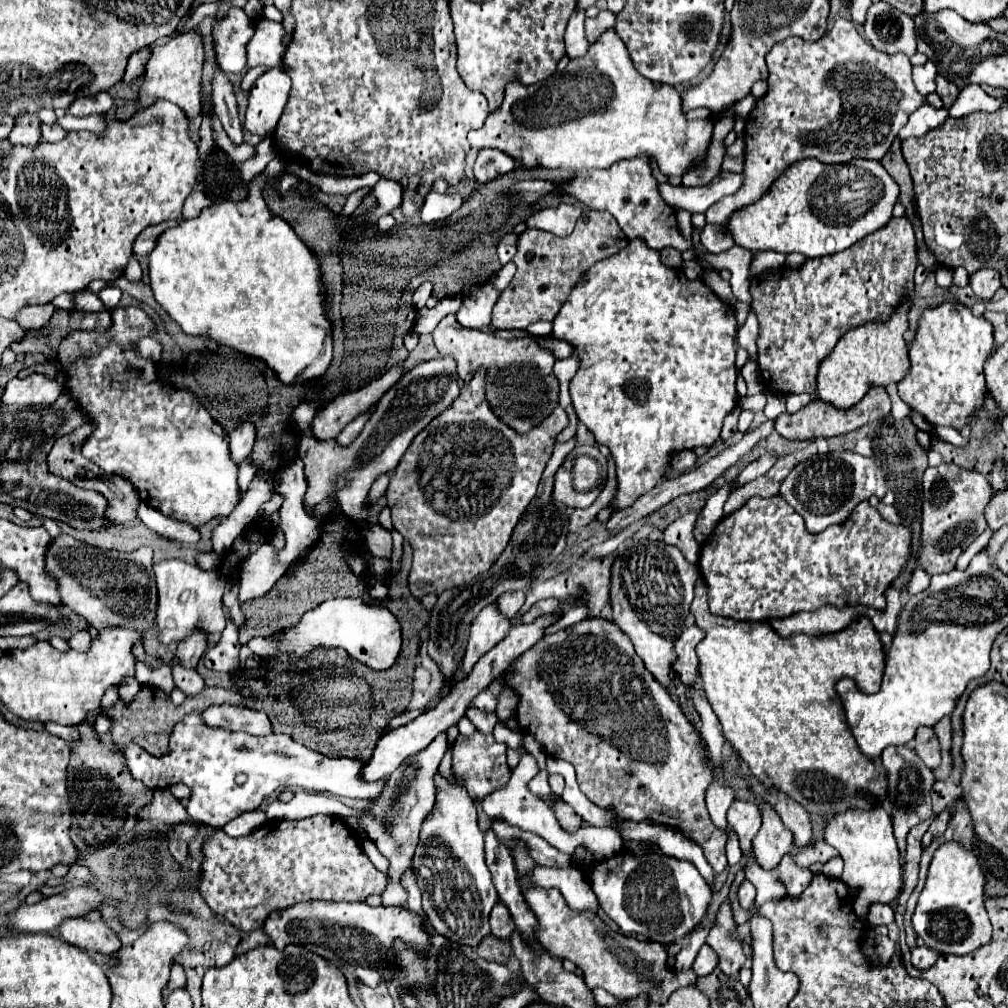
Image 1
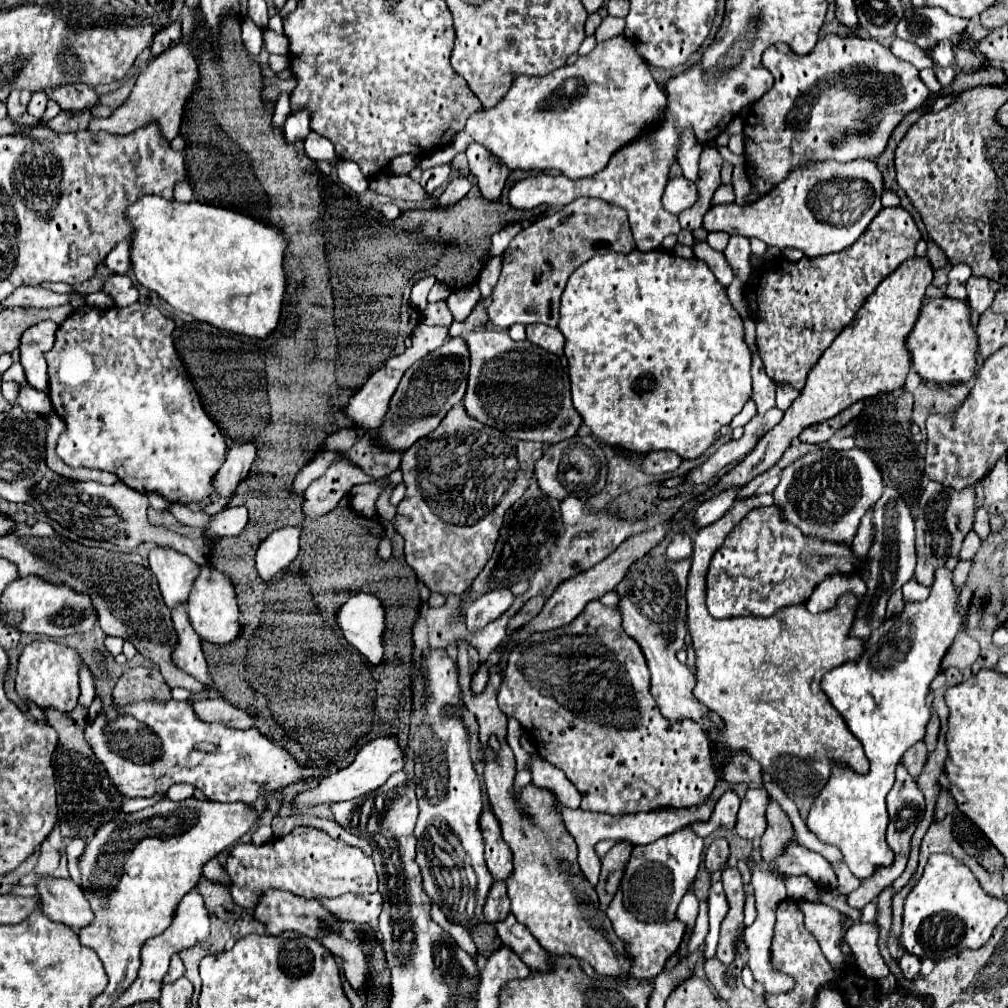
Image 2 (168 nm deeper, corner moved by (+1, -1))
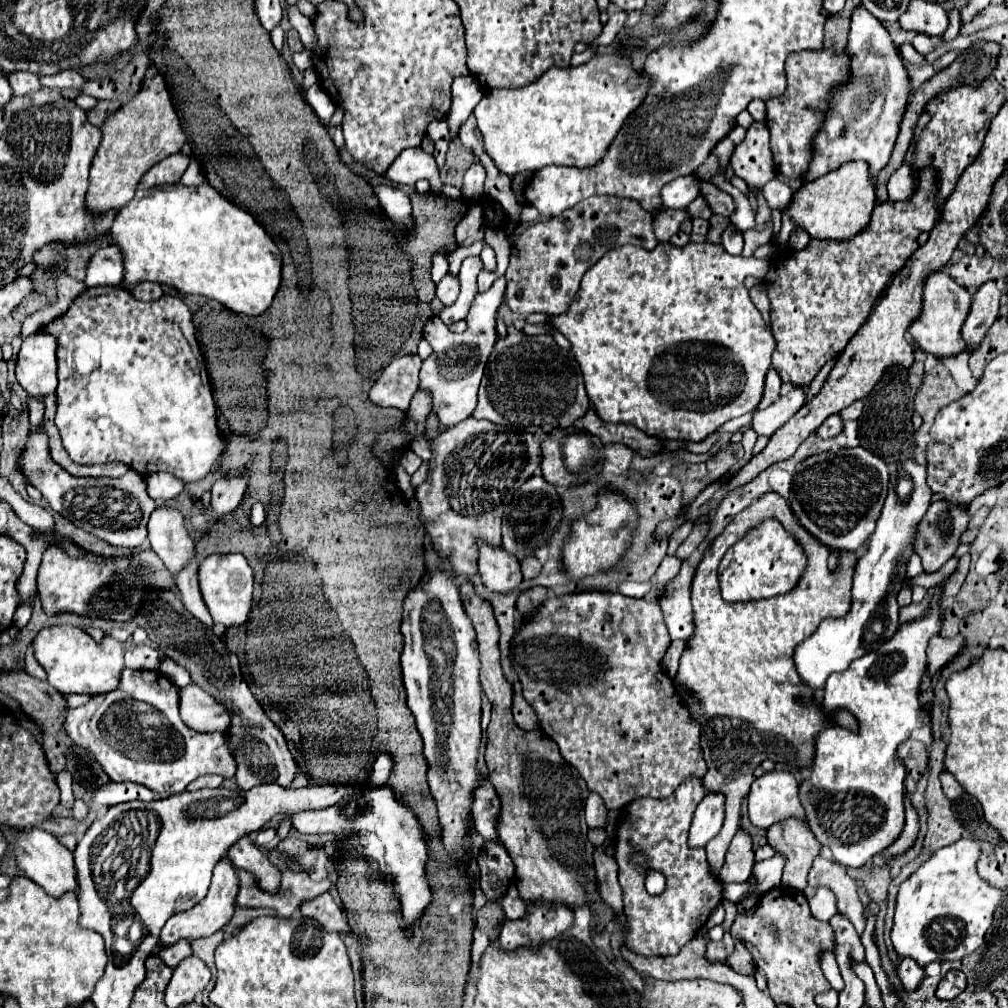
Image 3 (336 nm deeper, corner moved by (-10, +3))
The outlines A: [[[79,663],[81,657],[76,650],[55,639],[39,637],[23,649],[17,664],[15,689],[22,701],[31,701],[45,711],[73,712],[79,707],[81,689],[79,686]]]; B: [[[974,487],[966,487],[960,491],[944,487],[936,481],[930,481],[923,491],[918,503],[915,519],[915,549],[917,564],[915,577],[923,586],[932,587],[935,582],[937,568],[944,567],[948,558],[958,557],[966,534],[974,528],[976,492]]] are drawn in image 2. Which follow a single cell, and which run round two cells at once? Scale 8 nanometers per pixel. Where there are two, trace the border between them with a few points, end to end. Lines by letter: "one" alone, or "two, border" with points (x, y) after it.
A: one
B: one

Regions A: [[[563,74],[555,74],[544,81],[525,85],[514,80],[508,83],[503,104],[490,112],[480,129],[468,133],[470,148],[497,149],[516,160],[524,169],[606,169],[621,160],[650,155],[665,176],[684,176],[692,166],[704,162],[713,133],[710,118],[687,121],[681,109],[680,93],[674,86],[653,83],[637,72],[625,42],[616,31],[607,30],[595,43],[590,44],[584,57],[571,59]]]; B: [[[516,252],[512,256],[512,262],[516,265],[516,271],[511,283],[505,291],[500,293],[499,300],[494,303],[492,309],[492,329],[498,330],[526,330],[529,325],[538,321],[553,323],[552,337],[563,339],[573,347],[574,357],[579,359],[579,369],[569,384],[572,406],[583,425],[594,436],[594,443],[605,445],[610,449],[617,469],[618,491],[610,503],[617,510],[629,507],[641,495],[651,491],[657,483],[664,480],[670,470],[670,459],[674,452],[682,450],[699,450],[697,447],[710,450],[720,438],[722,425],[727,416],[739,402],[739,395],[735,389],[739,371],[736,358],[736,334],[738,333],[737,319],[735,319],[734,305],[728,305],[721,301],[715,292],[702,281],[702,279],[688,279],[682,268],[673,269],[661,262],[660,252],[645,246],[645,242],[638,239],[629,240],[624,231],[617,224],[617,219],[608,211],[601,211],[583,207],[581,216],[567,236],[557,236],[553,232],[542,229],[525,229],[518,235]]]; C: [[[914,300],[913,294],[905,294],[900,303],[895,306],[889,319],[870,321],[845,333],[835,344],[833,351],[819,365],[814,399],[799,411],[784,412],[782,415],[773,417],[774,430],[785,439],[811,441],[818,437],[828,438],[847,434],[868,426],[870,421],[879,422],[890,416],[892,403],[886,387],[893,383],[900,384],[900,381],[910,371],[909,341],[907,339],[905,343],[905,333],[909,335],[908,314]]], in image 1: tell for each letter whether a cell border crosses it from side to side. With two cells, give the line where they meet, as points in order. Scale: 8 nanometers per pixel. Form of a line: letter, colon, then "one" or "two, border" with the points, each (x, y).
A: one
B: two, border (630, 240), (621, 250), (597, 260), (581, 276), (581, 279), (565, 296), (552, 322)
C: two, border (885, 388), (873, 386), (859, 402), (847, 408), (836, 408), (814, 398)

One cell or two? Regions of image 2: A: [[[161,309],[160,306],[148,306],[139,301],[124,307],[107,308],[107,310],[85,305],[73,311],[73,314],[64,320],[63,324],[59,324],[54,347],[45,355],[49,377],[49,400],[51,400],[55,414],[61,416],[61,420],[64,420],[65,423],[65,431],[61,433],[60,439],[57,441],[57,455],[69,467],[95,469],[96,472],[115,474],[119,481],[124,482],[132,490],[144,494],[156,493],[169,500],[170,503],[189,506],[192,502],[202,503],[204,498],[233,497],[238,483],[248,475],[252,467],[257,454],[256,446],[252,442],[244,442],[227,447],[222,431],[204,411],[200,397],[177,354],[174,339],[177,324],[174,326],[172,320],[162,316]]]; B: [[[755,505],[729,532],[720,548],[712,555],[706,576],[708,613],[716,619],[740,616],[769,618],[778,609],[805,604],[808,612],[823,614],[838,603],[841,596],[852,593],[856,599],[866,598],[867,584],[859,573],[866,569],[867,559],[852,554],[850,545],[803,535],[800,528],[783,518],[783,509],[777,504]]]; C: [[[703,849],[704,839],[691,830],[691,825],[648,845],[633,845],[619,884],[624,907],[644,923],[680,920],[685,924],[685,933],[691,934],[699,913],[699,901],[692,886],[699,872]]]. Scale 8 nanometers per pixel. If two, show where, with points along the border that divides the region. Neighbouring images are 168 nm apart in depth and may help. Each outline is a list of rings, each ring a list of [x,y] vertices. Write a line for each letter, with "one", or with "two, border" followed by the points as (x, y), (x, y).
A: two, border (228, 448), (224, 460), (212, 477), (212, 486), (216, 490), (217, 497)
B: two, border (858, 574), (836, 574), (826, 577), (811, 592), (809, 600), (804, 603)
C: two, border (691, 891), (679, 902), (676, 909), (677, 918)

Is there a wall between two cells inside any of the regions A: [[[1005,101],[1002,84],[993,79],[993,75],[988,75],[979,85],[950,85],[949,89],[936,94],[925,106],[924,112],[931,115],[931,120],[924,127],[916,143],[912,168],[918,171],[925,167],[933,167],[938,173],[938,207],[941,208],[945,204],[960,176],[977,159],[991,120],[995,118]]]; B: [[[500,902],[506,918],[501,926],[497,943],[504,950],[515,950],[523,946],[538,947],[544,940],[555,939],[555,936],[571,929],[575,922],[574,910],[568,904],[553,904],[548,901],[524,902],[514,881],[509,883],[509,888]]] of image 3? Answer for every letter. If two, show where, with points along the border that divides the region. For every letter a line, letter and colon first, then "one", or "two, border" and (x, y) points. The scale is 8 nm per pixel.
A: one
B: two, border (526, 903), (525, 913), (521, 918), (506, 918)

